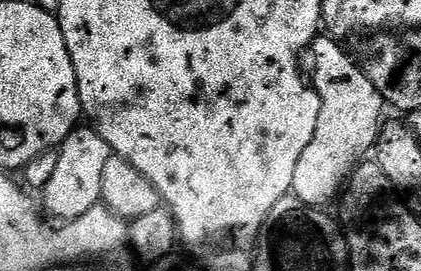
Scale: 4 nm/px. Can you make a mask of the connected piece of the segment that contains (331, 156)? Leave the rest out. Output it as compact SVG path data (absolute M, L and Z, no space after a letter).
M320 35L309 46L309 81L321 99L321 115L317 115L317 131L313 131L313 140L309 142L309 147L305 147L301 159L297 159L297 171L293 171L293 196L301 203L316 207L327 207L334 197L336 200L342 194L352 171L374 150L375 140L385 120L385 102L377 87L373 87L366 68L360 62L358 65L339 45L342 44L336 38Z

